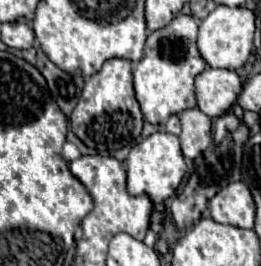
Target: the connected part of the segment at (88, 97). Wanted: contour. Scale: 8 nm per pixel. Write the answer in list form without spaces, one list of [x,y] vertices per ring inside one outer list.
[[[112,58],[86,82],[80,100],[70,116],[72,132],[102,156],[132,144],[142,132],[142,112],[132,88],[132,64],[124,58]]]

